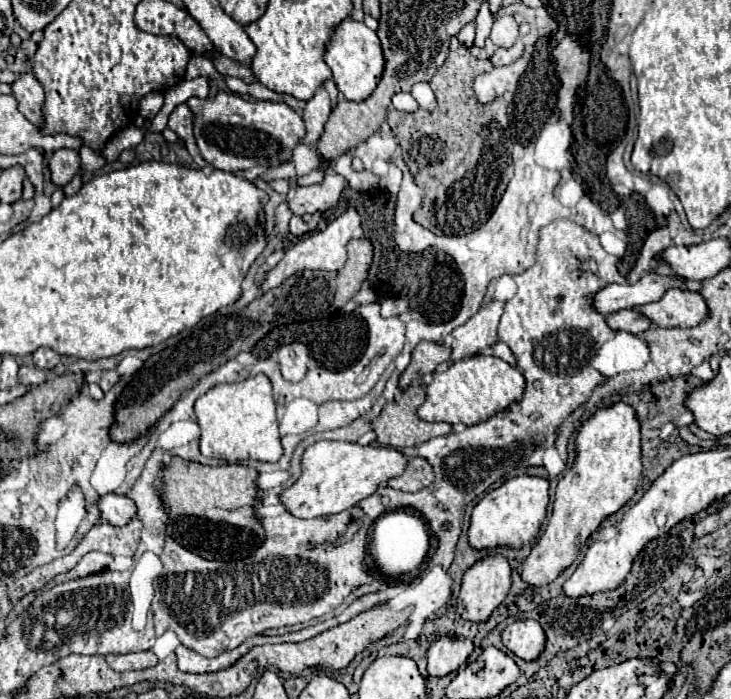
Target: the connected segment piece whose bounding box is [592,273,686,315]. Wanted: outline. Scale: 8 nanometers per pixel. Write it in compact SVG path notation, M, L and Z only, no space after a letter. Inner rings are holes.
M644 275L638 283L634 285L606 285L598 293L592 295L592 309L596 309L602 315L620 311L620 309L632 309L636 305L652 303L658 301L668 287L684 287L684 281L674 277L674 275Z

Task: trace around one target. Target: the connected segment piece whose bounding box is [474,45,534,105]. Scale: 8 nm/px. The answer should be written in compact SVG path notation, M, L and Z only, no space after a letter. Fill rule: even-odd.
M528 45L518 61L514 61L510 65L494 67L490 73L478 75L474 79L474 93L476 93L478 101L482 105L486 105L498 97L503 97L506 101L511 102L516 87L518 87L520 75L526 71L528 63L532 61L532 51L534 51L534 45Z

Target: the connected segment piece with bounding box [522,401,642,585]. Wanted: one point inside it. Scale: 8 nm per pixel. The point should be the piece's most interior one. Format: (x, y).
(607, 467)

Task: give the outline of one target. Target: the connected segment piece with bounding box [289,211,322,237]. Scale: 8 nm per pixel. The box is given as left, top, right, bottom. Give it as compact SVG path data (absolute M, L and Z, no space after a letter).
M318 211L318 212L314 213L312 216L312 219L306 223L306 222L302 221L300 216L294 215L289 222L289 231L293 235L300 237L303 234L306 234L309 231L316 229L317 224L321 219L321 216L322 216L322 213Z

